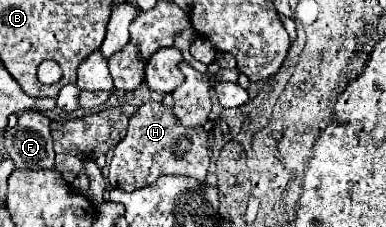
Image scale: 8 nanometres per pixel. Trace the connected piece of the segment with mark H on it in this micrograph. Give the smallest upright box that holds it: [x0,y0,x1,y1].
[109,102,209,192]

